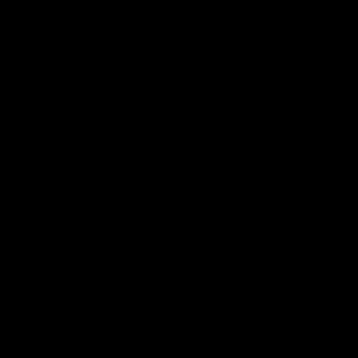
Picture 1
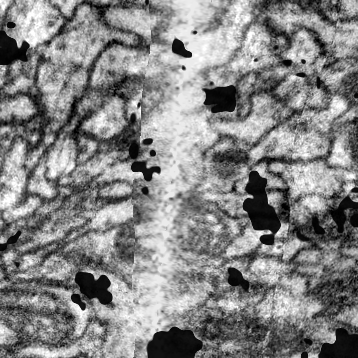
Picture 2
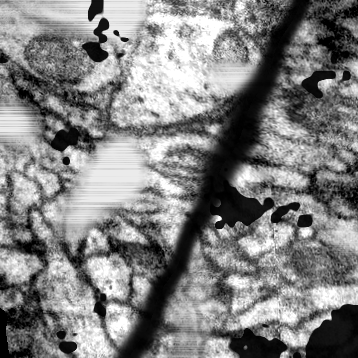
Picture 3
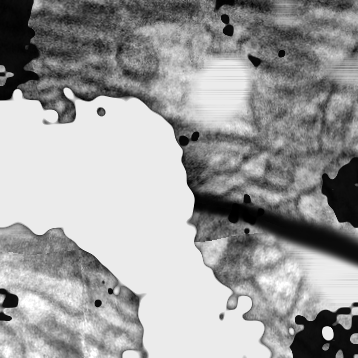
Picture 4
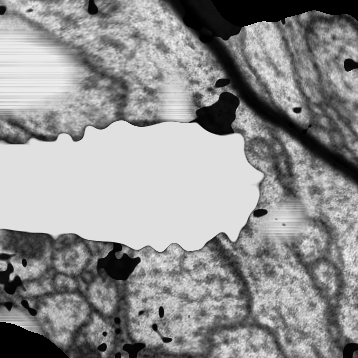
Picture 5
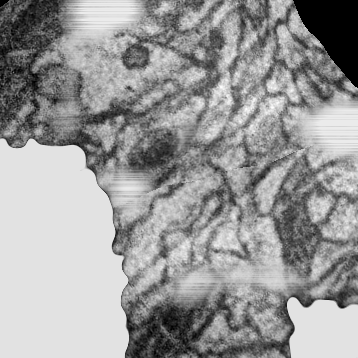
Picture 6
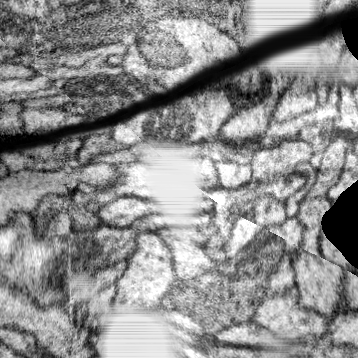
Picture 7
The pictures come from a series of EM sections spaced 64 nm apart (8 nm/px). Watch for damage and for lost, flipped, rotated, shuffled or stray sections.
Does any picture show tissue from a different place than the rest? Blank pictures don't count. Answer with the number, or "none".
5

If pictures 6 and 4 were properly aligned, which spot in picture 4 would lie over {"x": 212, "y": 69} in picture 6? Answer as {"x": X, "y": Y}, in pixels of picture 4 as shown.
{"x": 264, "y": 139}

